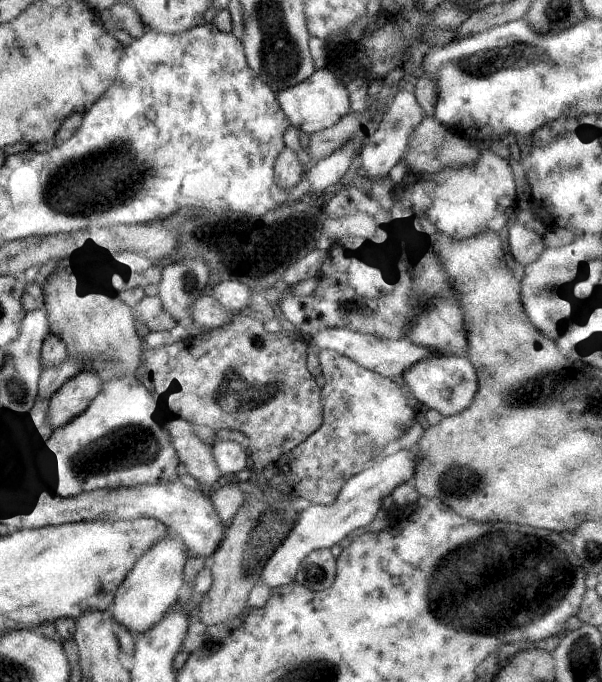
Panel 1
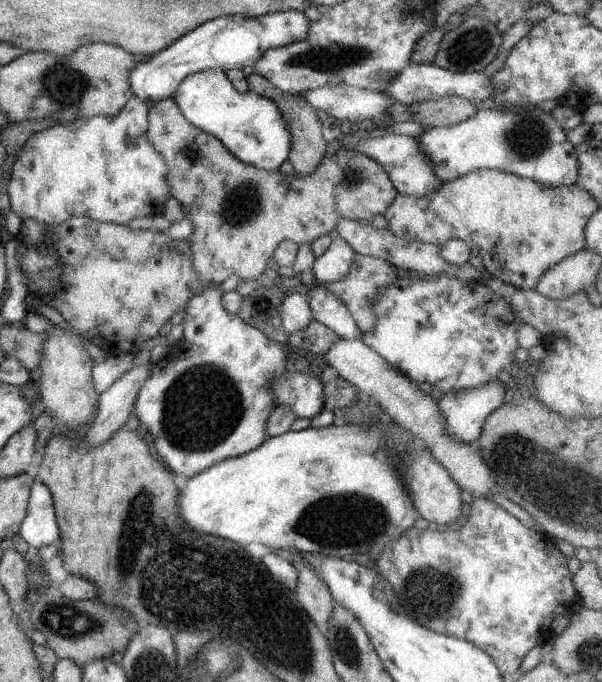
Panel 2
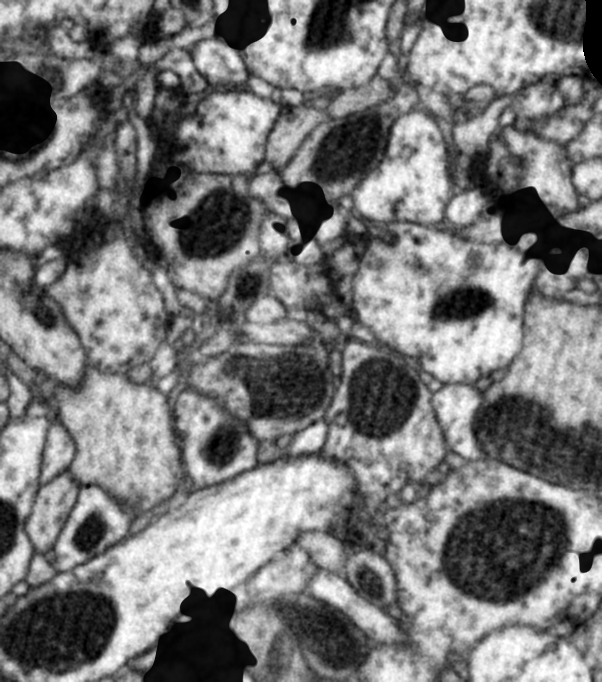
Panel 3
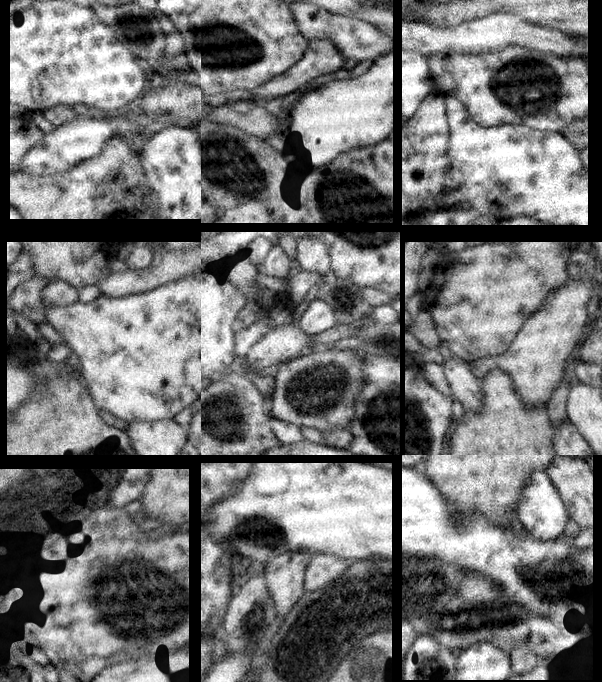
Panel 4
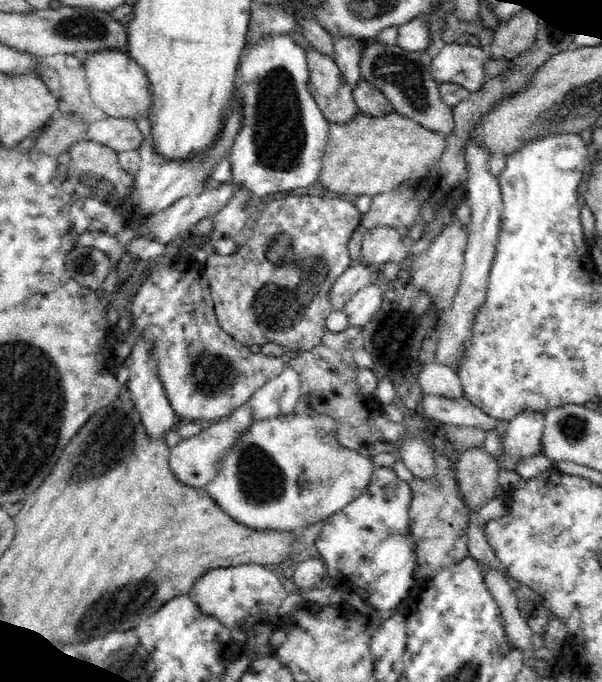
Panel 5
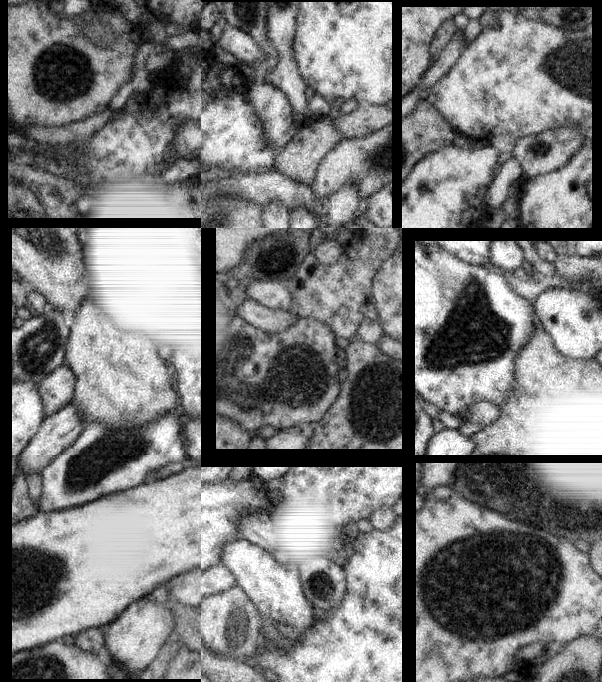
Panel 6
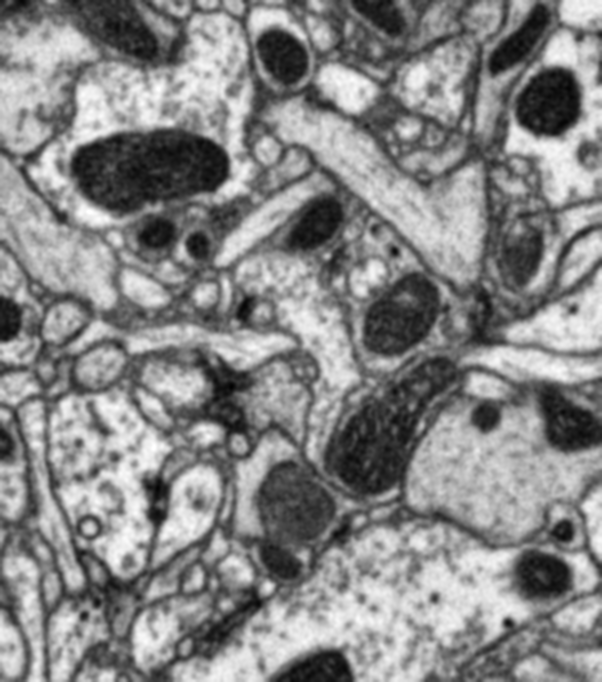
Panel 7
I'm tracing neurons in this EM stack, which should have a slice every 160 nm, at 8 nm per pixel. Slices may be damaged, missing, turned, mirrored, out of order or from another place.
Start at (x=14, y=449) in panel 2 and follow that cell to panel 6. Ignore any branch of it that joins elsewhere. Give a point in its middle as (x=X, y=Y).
(x=56, y=391)

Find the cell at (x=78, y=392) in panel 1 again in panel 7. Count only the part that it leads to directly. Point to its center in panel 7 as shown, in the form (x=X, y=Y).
(x=97, y=369)

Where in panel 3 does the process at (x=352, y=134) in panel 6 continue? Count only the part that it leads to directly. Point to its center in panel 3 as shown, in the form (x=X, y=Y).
(x=347, y=102)

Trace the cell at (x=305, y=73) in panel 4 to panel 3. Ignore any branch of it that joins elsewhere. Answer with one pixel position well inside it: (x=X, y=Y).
(x=215, y=61)

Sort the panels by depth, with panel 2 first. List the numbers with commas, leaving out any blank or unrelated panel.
2, 4, 3, 6, 5, 1, 7

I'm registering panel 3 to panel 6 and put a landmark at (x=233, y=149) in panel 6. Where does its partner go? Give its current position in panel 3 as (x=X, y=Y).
(x=212, y=159)

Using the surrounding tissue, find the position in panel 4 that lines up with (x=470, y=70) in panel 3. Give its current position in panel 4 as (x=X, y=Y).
(x=97, y=93)

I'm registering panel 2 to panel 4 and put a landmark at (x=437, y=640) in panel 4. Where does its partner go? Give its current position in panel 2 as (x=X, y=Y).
(x=154, y=642)

